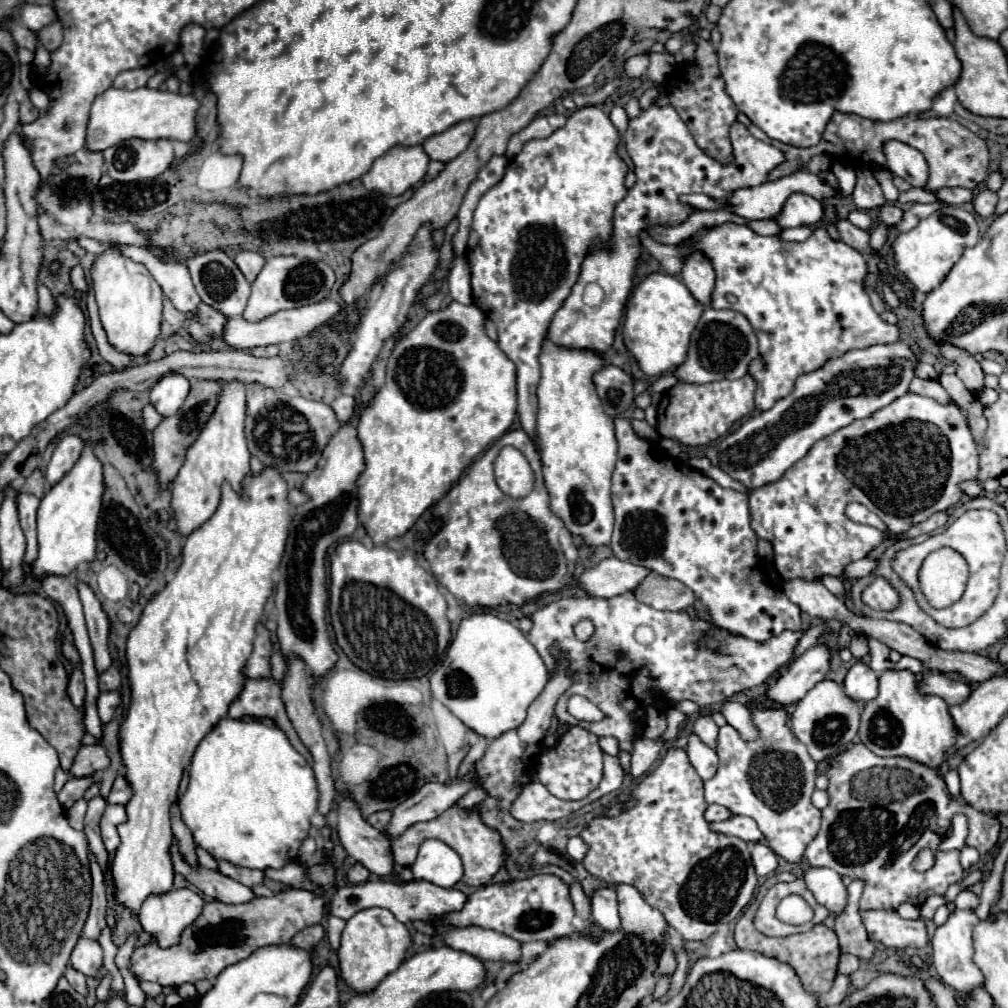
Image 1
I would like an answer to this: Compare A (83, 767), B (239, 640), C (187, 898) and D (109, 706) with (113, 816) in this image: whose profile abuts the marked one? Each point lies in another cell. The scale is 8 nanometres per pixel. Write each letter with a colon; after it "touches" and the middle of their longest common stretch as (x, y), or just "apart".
A: apart
B: touches (117, 830)
C: apart
D: apart

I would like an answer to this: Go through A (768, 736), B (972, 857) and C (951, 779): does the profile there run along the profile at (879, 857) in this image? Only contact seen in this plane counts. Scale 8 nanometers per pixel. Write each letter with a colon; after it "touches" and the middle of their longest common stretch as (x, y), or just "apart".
A: touches (814, 837)
B: touches (960, 863)
C: touches (951, 794)

